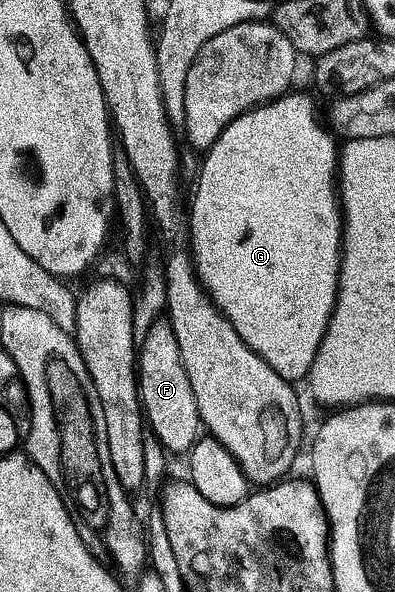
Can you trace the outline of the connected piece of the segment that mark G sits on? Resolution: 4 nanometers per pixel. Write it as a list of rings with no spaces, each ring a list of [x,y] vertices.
[[[290,93],[286,96],[282,96],[278,100],[273,100],[273,102],[269,104],[265,104],[254,111],[249,111],[247,114],[241,115],[240,118],[235,120],[235,122],[221,134],[217,144],[215,144],[204,156],[205,164],[201,167],[201,180],[197,183],[197,200],[194,201],[191,209],[189,208],[189,245],[193,257],[194,270],[198,275],[202,287],[204,287],[205,291],[211,295],[213,303],[216,304],[217,307],[220,307],[221,312],[231,321],[231,325],[235,325],[239,337],[243,337],[243,341],[247,341],[249,348],[259,357],[263,357],[263,361],[267,361],[267,365],[271,365],[271,369],[275,369],[275,373],[286,376],[289,382],[294,385],[300,384],[300,379],[302,382],[309,378],[309,371],[313,368],[315,357],[323,345],[323,337],[329,331],[329,322],[333,320],[333,310],[337,307],[337,293],[340,285],[341,257],[343,254],[343,212],[337,190],[339,183],[339,143],[336,143],[338,140],[335,138],[334,132],[330,130],[328,126],[325,127],[321,127],[321,121],[314,101],[309,96],[301,93],[297,95],[296,93]]]

